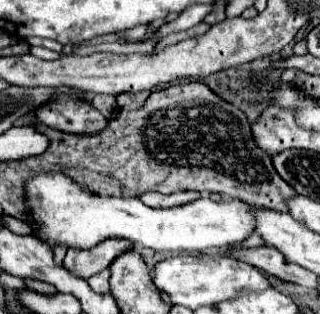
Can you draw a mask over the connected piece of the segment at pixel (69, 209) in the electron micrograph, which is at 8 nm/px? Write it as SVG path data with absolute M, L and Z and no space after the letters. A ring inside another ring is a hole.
M38 174L36 178L26 182L26 194L28 194L28 204L32 208L30 216L34 216L38 224L38 230L34 232L34 236L46 240L52 248L62 244L68 248L72 246L92 248L106 238L126 238L126 240L132 240L136 246L144 246L152 250L200 252L204 248L224 248L224 246L242 244L256 228L254 226L256 218L252 218L252 206L242 202L240 198L222 198L220 202L214 202L210 198L200 198L178 208L156 210L156 208L148 208L138 198L104 198L104 196L90 194L64 174Z

